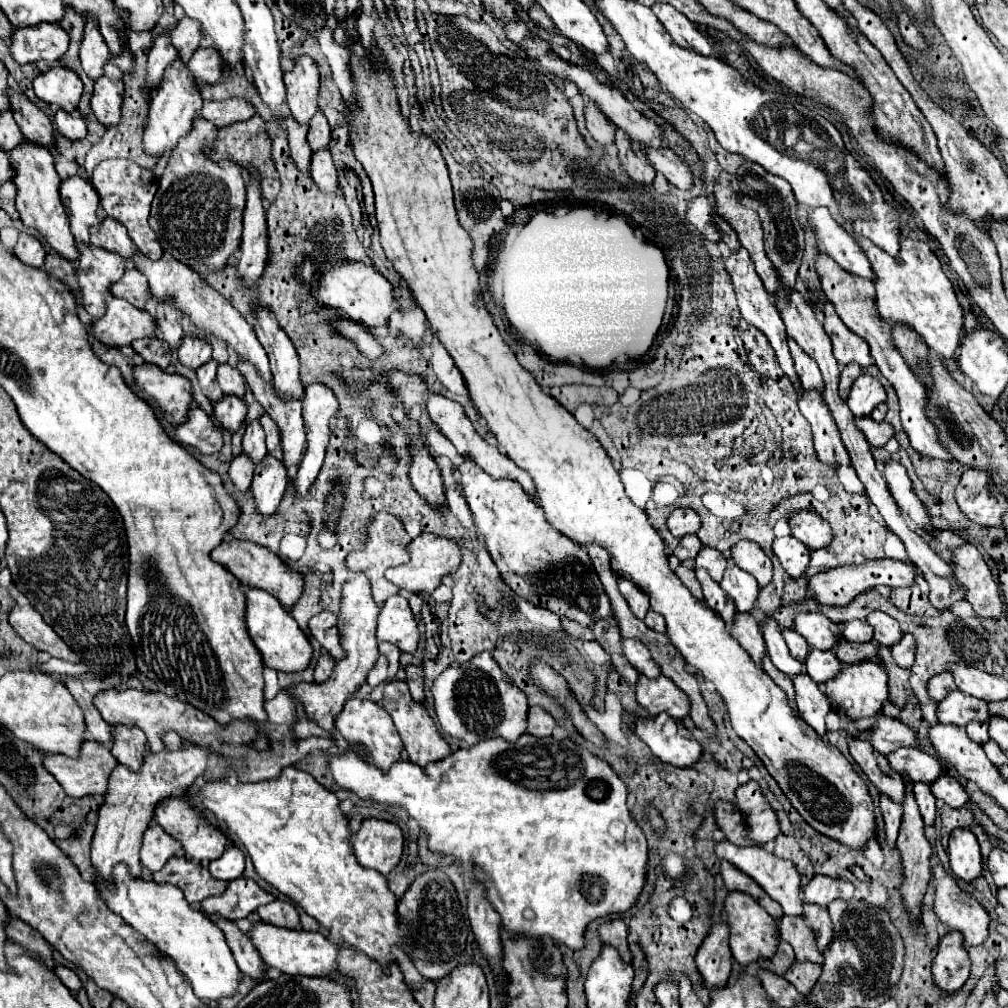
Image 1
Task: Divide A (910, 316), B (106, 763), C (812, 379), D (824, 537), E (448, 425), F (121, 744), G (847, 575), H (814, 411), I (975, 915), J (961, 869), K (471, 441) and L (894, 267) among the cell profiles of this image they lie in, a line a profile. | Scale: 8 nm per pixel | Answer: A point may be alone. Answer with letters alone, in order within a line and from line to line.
A L
B
C
D
E K
F
G
H
I
J

